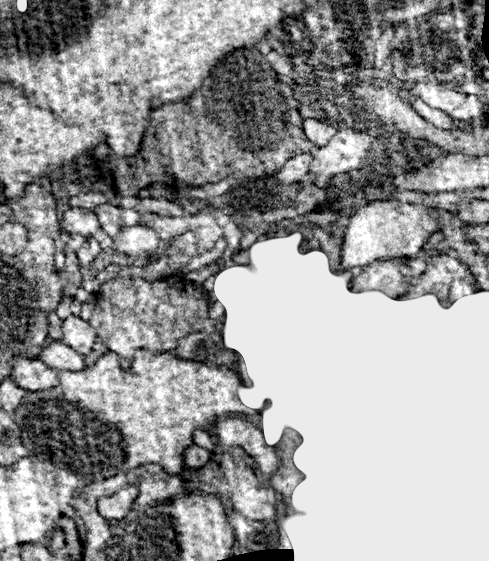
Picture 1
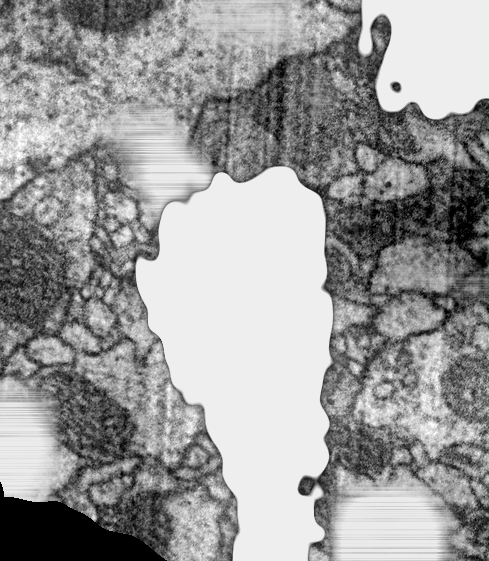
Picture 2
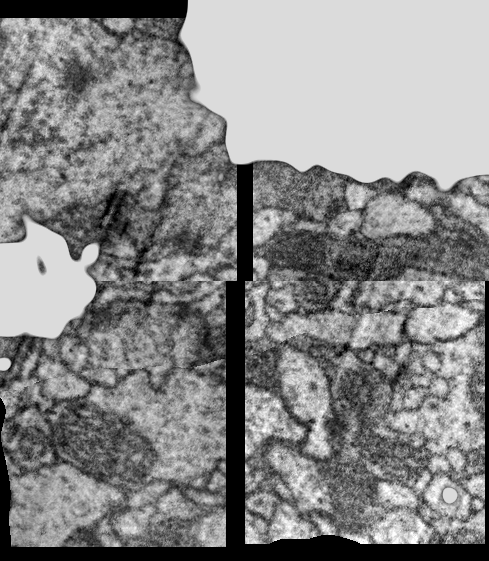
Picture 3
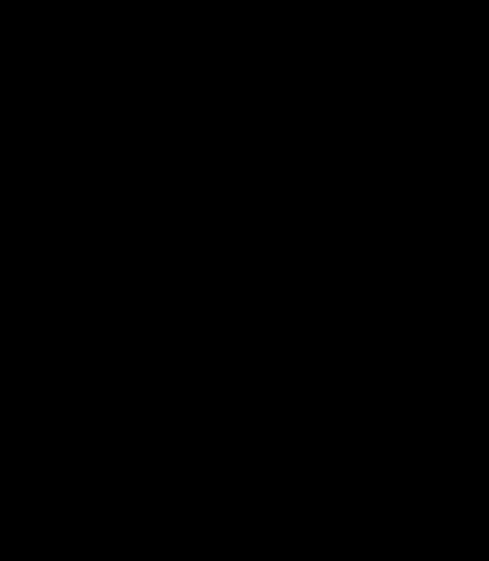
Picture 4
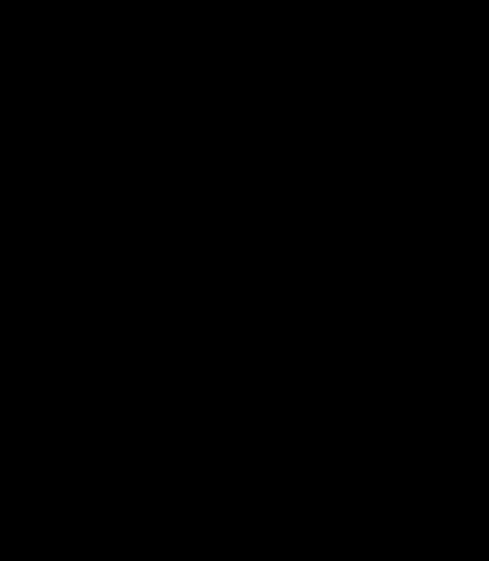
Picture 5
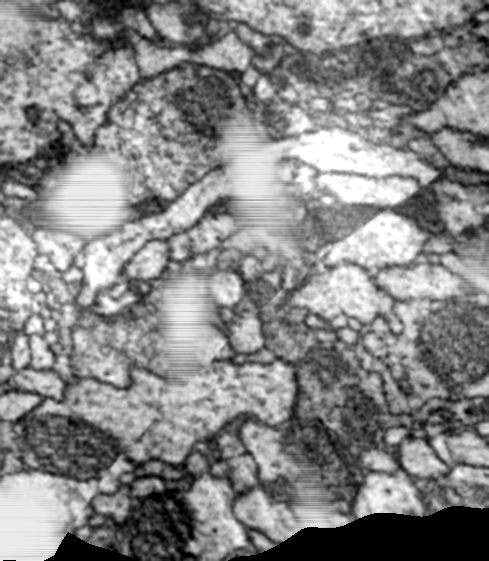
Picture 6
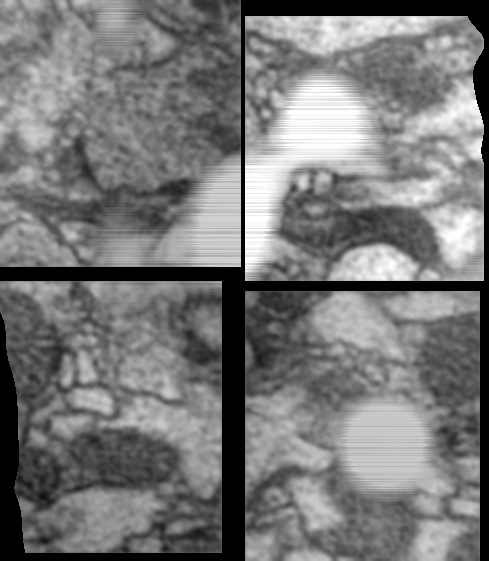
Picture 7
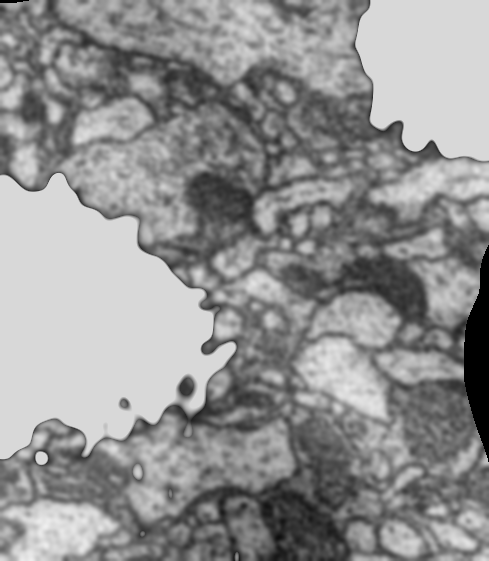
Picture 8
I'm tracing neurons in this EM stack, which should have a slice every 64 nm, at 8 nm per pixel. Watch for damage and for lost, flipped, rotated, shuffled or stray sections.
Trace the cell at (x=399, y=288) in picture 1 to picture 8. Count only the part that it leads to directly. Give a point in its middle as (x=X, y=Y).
(x=411, y=367)

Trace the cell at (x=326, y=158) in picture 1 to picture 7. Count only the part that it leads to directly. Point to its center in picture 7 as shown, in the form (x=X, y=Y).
(x=412, y=193)

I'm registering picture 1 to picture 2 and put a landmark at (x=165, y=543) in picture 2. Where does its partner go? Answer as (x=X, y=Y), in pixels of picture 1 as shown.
(x=181, y=547)

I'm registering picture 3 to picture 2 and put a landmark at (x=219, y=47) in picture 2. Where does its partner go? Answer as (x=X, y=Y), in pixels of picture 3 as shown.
(x=185, y=108)

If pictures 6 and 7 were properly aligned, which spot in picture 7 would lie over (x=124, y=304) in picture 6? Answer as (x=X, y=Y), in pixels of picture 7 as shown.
(x=131, y=297)

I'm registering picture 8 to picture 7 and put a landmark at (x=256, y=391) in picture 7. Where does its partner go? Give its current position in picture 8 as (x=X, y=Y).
(x=233, y=430)

